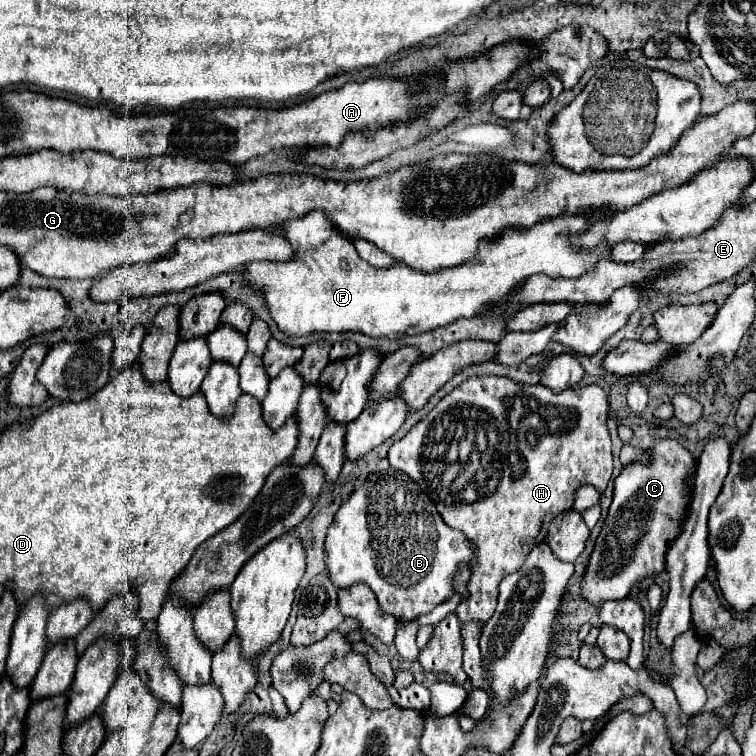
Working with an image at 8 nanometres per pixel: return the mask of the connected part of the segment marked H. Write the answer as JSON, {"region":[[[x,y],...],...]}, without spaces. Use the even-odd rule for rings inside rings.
{"region":[[[471,377],[471,379],[467,379],[465,383],[461,383],[459,387],[455,387],[447,397],[443,397],[431,411],[429,411],[429,415],[425,417],[425,419],[421,419],[419,423],[415,423],[413,427],[411,427],[411,431],[405,435],[405,437],[401,437],[399,441],[395,441],[393,445],[391,445],[391,449],[389,449],[389,455],[387,455],[387,459],[389,459],[389,463],[391,463],[391,467],[393,469],[399,469],[399,471],[403,471],[403,473],[407,473],[415,483],[419,483],[419,487],[433,499],[433,503],[435,503],[435,507],[437,507],[437,511],[441,513],[441,517],[445,519],[445,523],[449,525],[449,527],[453,527],[453,529],[459,529],[463,535],[467,535],[467,539],[471,539],[475,545],[477,545],[477,549],[479,549],[479,561],[477,561],[477,565],[473,567],[473,575],[471,575],[471,583],[469,583],[469,599],[463,599],[463,603],[459,605],[459,611],[457,611],[457,617],[459,617],[459,621],[479,621],[479,623],[487,623],[487,619],[491,619],[491,615],[495,613],[495,607],[497,607],[497,587],[499,587],[499,581],[505,577],[505,575],[509,575],[509,573],[513,573],[513,571],[517,571],[523,563],[525,563],[525,559],[527,559],[527,555],[531,553],[531,549],[539,543],[539,535],[541,535],[541,541],[545,541],[545,535],[547,535],[547,527],[549,527],[549,523],[551,523],[551,519],[555,519],[559,513],[563,513],[563,511],[567,511],[567,509],[571,509],[573,507],[573,499],[575,499],[575,491],[581,487],[581,485],[593,485],[599,493],[603,493],[605,491],[605,487],[607,487],[607,483],[609,483],[609,479],[611,479],[611,473],[613,473],[613,457],[611,457],[611,435],[609,435],[609,427],[607,427],[607,421],[609,421],[609,403],[607,403],[607,391],[603,389],[603,387],[599,387],[599,385],[583,385],[583,387],[577,387],[577,389],[565,389],[565,391],[561,391],[561,393],[553,393],[553,391],[549,391],[547,387],[541,387],[541,385],[521,385],[521,383],[515,383],[515,381],[511,381],[511,379],[507,379],[507,377]],[[455,411],[483,411],[485,415],[483,415],[483,421],[477,425],[477,431],[475,431],[475,439],[477,439],[477,449],[479,449],[479,453],[481,453],[481,461],[479,461],[479,471],[471,477],[471,479],[467,479],[467,477],[463,477],[463,473],[459,475],[459,477],[455,477],[455,475],[451,475],[449,479],[445,479],[445,471],[447,469],[453,469],[453,473],[455,473],[455,467],[451,467],[453,463],[451,463],[451,453],[455,453],[455,449],[457,449],[457,439],[455,439]],[[515,465],[523,465],[523,473],[515,473]]]}

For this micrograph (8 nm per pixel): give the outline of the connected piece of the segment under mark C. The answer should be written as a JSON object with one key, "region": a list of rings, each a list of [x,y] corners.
{"region":[[[657,439],[649,447],[649,463],[633,461],[621,469],[613,487],[613,503],[579,583],[585,603],[623,599],[633,585],[655,579],[665,569],[665,553],[689,515],[689,481],[695,471],[695,457],[677,439]]]}

